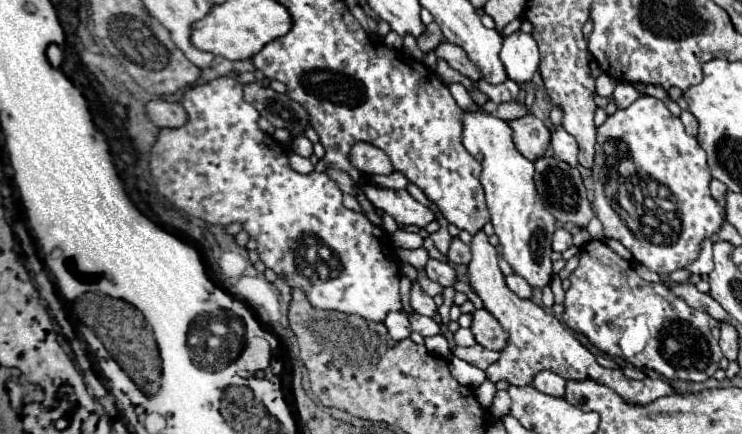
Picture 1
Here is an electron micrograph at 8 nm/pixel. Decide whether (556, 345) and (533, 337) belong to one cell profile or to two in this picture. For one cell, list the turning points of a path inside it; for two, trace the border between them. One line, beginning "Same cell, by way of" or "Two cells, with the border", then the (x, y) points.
Same cell, by way of (544, 346)

